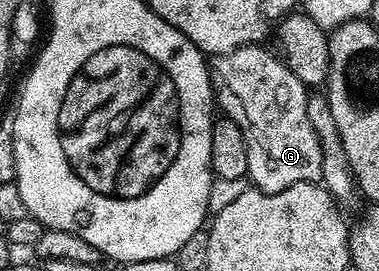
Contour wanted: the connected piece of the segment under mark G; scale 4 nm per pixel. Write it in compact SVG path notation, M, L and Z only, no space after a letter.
M263 45L240 46L229 54L218 54L211 59L208 75L212 81L212 93L217 107L222 109L223 117L234 120L238 128L242 128L242 136L246 140L246 160L248 161L248 178L255 189L263 194L282 192L294 184L303 182L320 182L322 176L322 148L314 127L306 114L306 106L310 95L309 87L303 86L290 72L283 58L263 50Z

